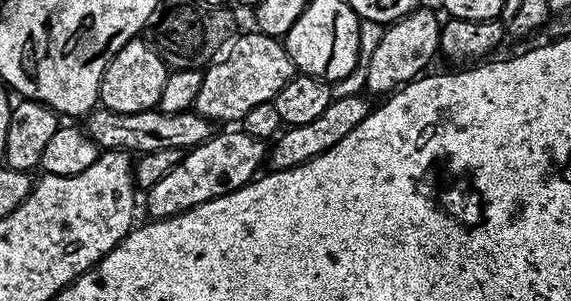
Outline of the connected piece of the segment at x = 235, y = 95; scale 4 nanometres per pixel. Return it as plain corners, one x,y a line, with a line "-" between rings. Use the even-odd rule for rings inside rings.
237,34
227,44
223,54
204,71
204,80
194,104
197,114
217,124
224,123
220,125
235,124
243,119
246,113
250,113
254,105
273,102
278,89
282,89
282,85
292,79
292,58
288,56
283,42
268,35
251,34

